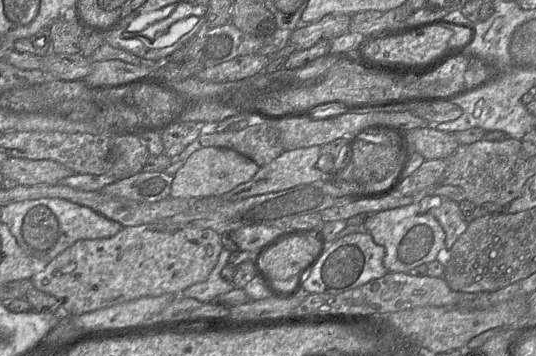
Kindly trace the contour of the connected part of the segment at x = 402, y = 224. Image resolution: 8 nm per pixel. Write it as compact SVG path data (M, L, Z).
M416 202L377 212L367 218L364 227L374 242L384 247L383 265L388 272L407 273L410 269L445 254L445 232L442 226L431 214L422 213Z

